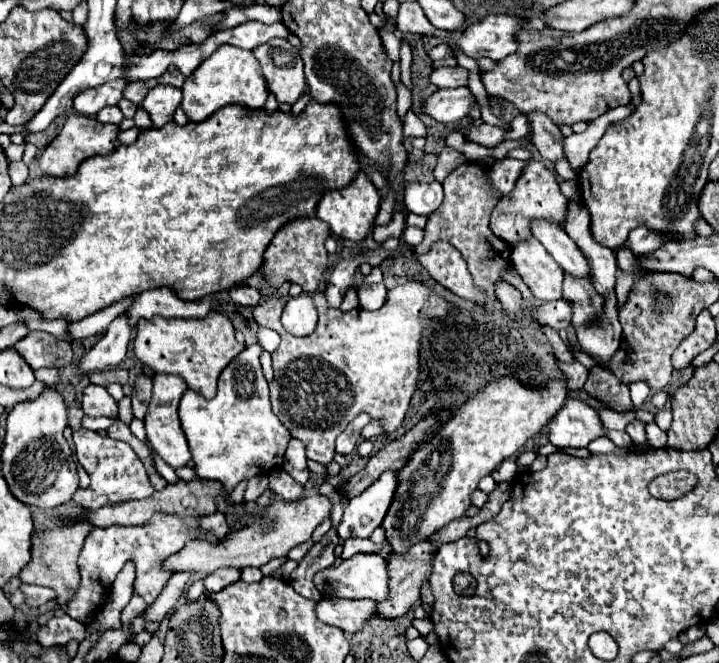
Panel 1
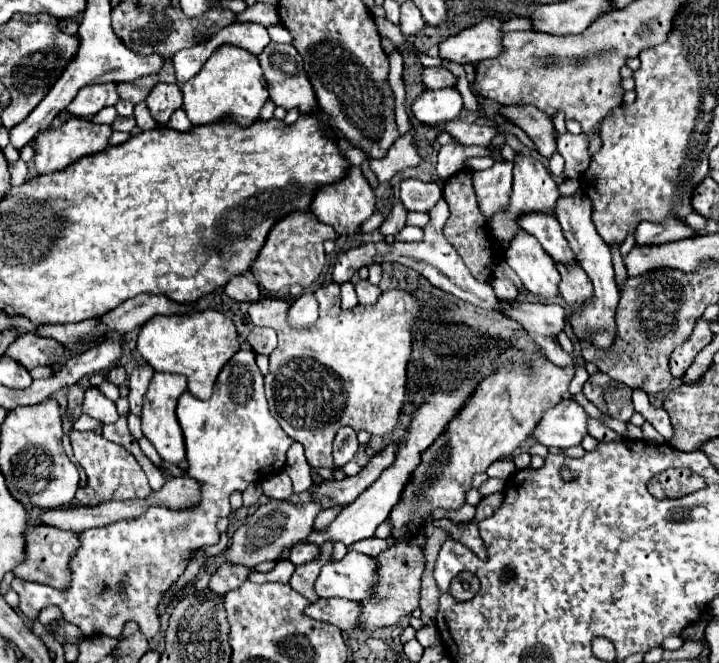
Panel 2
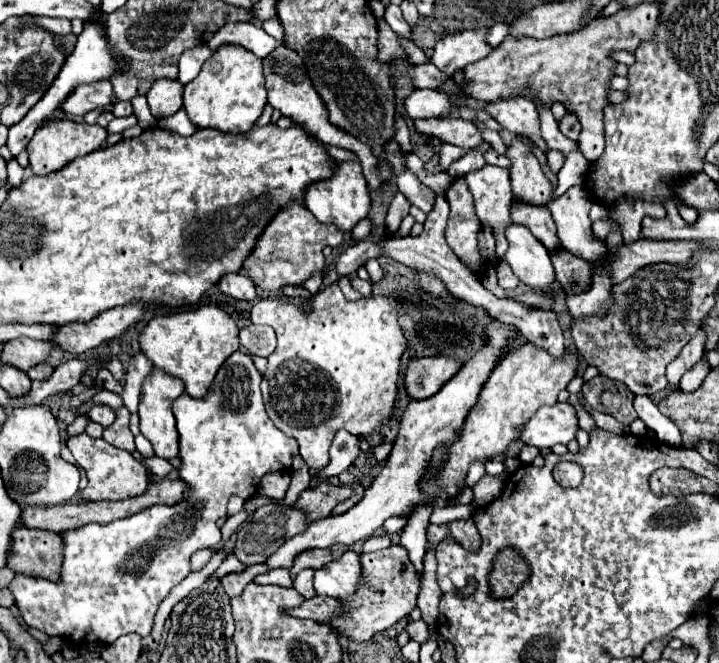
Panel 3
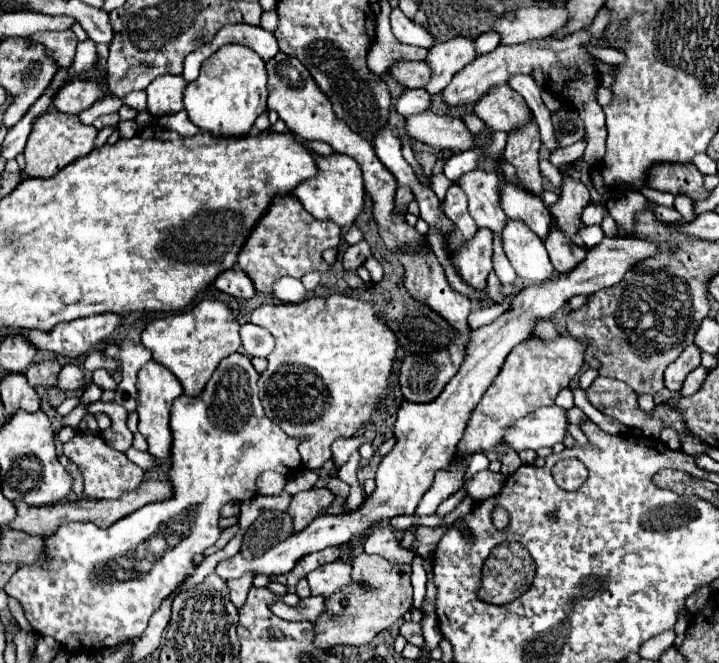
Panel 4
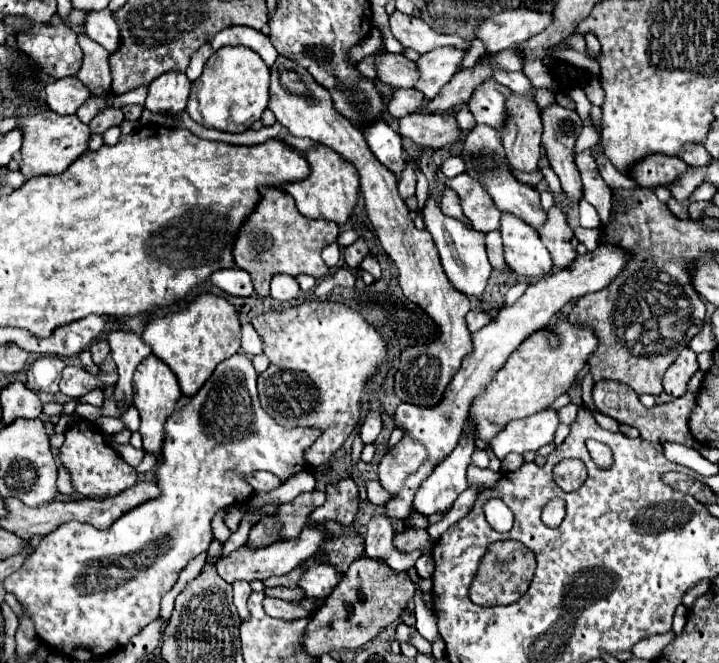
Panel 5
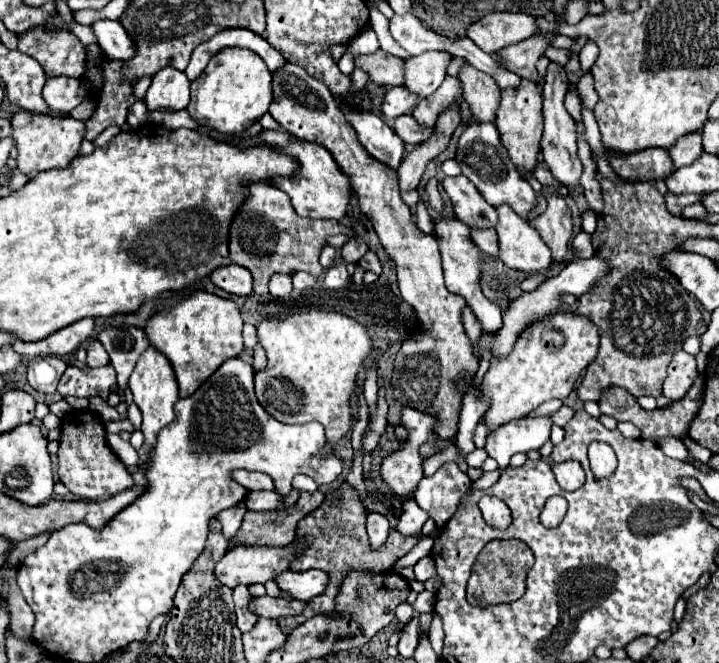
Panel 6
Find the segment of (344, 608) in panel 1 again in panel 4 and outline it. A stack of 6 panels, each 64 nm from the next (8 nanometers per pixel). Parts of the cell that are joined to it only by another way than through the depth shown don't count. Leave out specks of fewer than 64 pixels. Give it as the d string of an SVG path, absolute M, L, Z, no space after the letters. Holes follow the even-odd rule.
M308 596L304 600L300 600L296 606L288 606L280 600L270 604L270 610L276 612L278 618L284 620L310 620L314 622L316 616L320 616L320 612L324 612L324 598L322 596Z

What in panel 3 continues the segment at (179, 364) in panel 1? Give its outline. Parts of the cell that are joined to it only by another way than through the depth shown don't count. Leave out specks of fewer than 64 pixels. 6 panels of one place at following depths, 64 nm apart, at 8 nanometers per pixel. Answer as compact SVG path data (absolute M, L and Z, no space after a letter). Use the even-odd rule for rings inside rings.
M206 304L196 310L168 316L154 316L140 332L142 352L146 352L154 366L184 380L186 394L192 398L204 396L208 392L208 386L214 380L218 368L230 354L238 350L238 346L238 326L234 318L216 304Z

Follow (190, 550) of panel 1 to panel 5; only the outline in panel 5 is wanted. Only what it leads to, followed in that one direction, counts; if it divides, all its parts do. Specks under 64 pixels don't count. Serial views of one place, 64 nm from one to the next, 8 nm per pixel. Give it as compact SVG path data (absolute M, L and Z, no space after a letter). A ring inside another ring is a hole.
M272 516L264 518L256 526L252 526L248 546L250 548L262 548L262 546L274 544L278 540L278 532L280 532L280 528L276 528L276 520Z

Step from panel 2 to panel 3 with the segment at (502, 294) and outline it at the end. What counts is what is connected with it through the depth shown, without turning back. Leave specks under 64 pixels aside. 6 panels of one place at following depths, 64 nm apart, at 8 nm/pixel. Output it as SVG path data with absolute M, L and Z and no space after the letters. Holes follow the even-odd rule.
M500 258L500 260L498 260L496 270L498 270L498 284L500 284L504 290L514 290L514 288L518 286L518 282L520 282L520 280L514 276L514 272L512 272L510 264L508 264L504 258Z

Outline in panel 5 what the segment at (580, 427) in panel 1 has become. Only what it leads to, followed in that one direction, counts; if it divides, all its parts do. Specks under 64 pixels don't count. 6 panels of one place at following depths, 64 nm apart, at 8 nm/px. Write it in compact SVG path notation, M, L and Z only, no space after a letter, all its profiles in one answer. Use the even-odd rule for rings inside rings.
M542 410L534 416L512 420L506 428L492 438L488 448L502 462L510 452L528 452L538 450L544 444L554 442L554 432L558 426L558 416L554 410Z

